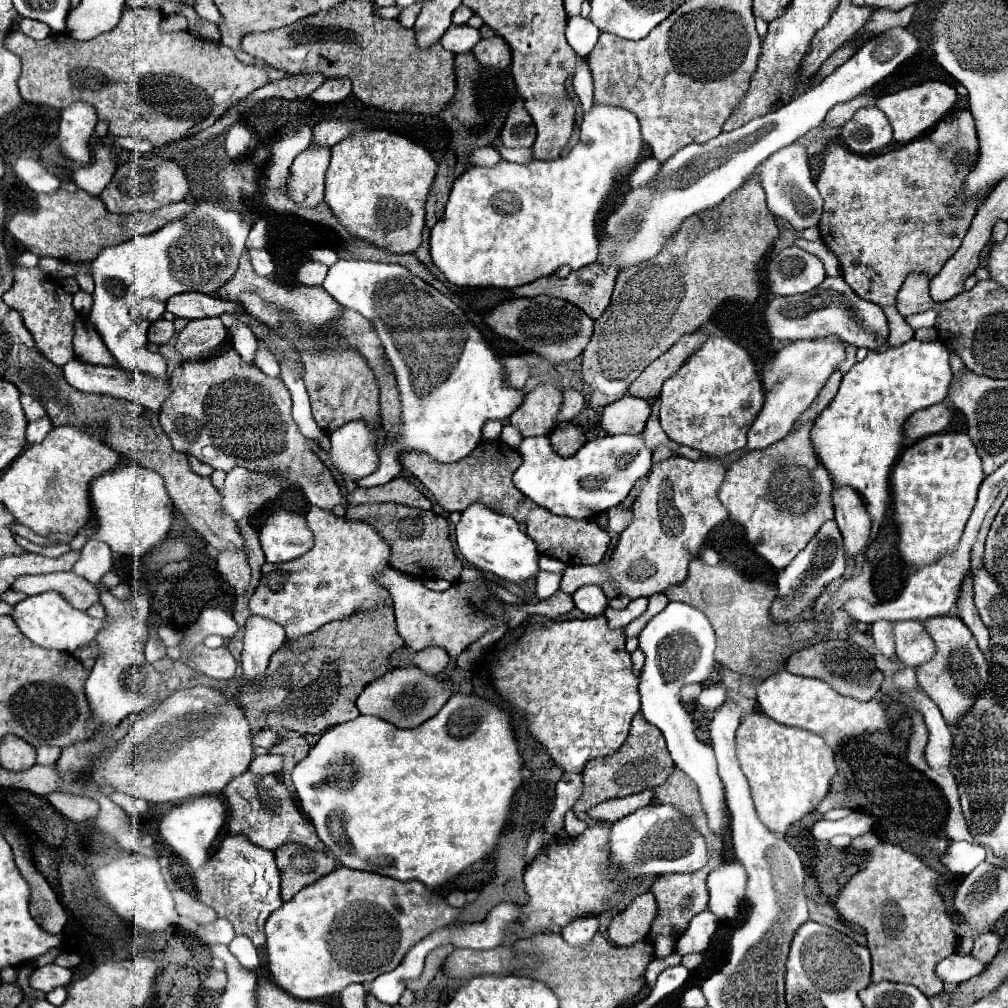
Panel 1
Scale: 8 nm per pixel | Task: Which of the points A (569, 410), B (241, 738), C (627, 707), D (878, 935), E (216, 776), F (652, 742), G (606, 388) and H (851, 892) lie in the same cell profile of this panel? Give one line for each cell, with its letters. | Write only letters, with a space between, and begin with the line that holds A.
A
B E
C
D H
F
G

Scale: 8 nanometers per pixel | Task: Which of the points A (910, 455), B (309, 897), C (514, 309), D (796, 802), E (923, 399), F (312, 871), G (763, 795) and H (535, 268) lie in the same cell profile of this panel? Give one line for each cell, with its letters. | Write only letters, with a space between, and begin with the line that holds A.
A
B
C
D G
E
F
H

